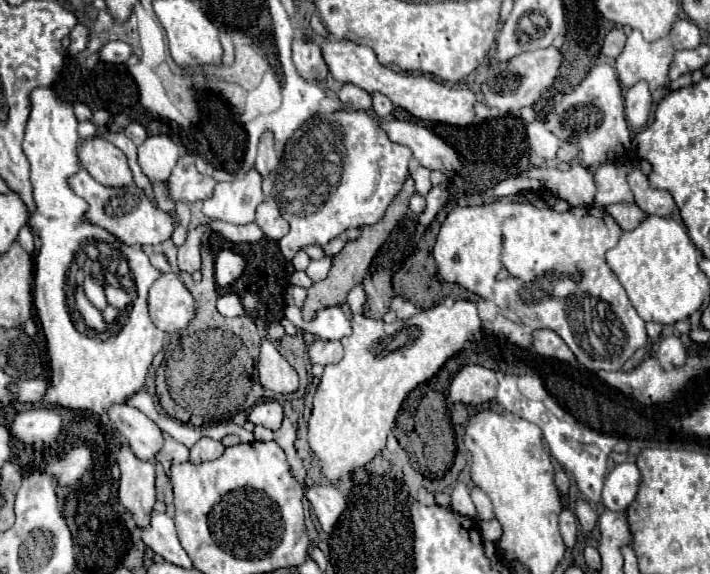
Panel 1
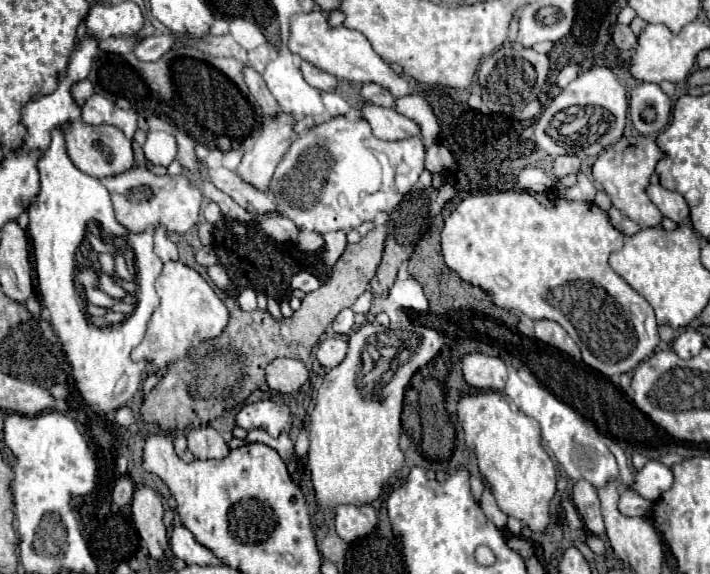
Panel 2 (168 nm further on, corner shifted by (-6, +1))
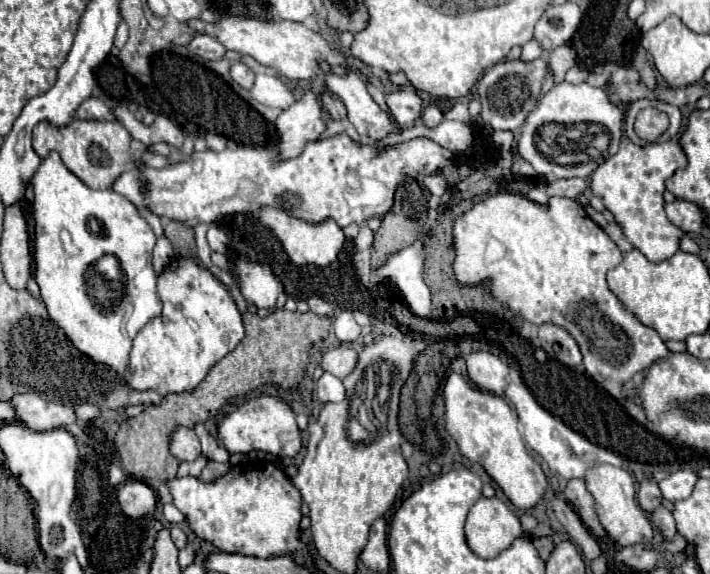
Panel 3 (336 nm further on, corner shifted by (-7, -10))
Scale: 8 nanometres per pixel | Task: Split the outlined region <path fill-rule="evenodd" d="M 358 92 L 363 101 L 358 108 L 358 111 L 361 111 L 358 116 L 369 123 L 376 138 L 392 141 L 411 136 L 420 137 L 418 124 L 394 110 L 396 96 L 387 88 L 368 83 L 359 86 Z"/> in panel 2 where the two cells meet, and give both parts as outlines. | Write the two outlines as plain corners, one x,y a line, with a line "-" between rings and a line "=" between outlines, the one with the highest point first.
368,83
359,86
358,92
363,102
373,104
374,106
394,108
396,104
396,96
393,96
387,88
383,88
383,86
379,86
379,84
=
367,102
360,104
359,117
363,117
368,123
376,138
381,140
403,140
403,138
418,136
420,130
413,120
399,114
394,108
374,106

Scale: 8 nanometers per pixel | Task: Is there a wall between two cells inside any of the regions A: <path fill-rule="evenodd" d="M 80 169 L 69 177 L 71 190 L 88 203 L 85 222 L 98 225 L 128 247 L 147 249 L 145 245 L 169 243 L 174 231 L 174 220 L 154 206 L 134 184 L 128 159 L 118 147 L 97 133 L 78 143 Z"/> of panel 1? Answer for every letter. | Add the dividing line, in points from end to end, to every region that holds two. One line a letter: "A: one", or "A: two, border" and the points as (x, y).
A: two, border (80, 166), (106, 186), (124, 187), (134, 184)

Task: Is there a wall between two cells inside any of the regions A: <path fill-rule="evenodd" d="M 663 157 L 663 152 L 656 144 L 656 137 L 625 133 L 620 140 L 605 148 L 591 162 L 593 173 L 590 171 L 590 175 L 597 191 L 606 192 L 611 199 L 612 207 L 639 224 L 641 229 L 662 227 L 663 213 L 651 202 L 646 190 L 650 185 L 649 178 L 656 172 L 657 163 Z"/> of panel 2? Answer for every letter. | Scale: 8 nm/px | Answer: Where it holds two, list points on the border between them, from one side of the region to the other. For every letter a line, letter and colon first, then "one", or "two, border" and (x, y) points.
A: one

